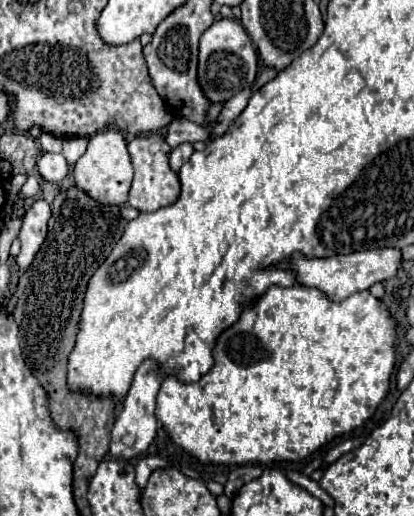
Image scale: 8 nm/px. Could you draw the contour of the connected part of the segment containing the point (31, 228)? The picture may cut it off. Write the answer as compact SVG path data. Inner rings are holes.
M36 199L32 209L26 213L26 219L22 223L22 229L18 233L18 239L22 243L22 249L16 257L16 263L20 267L20 273L26 271L30 267L30 263L34 261L40 245L46 239L46 225L50 219L50 205L46 199Z

